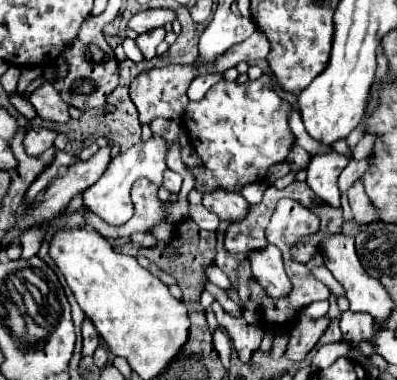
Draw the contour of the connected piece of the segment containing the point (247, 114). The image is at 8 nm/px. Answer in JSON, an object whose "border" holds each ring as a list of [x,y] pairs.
{"border":[[[261,74],[261,78],[243,84],[237,80],[219,80],[209,88],[203,100],[189,102],[183,122],[203,162],[203,168],[189,168],[195,174],[195,188],[201,194],[215,188],[237,192],[243,184],[265,180],[269,168],[277,162],[285,162],[295,146],[289,116],[291,104],[279,96],[269,74]]]}

